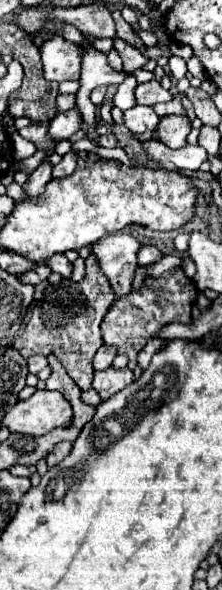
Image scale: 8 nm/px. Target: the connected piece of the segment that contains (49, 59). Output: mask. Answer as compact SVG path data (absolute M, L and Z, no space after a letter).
M52 36L40 46L44 78L52 82L78 80L80 76L80 52L78 44L64 40L62 36Z

